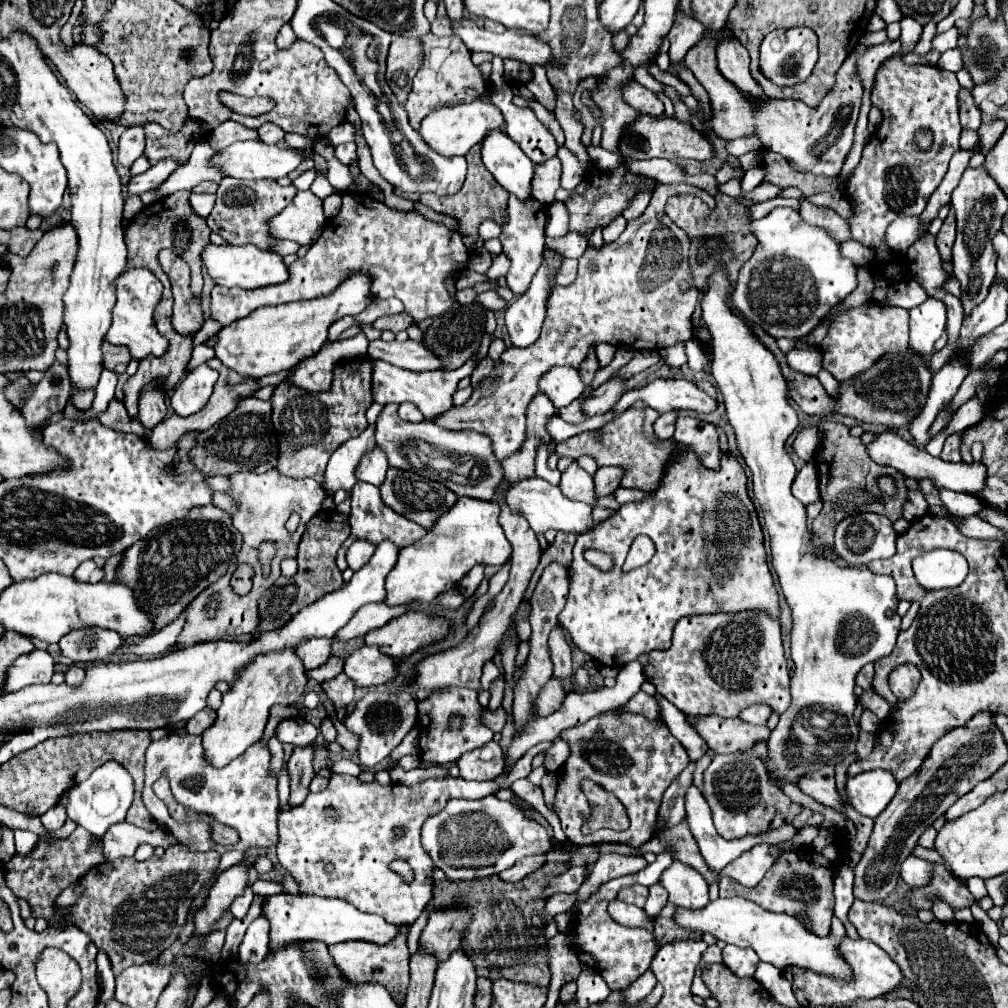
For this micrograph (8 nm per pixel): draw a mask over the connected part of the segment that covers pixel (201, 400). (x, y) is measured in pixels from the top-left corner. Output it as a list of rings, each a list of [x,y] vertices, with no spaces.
[[[200,364],[192,372],[188,372],[186,378],[174,388],[170,396],[174,412],[180,416],[190,416],[202,410],[212,394],[216,380],[218,380],[218,372],[208,368],[206,364]]]

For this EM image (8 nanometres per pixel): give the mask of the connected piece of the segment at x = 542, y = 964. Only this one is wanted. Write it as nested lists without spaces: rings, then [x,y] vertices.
[[[552,850],[548,852],[548,860],[542,868],[530,872],[520,882],[504,882],[498,876],[476,878],[470,882],[436,882],[434,898],[430,900],[432,910],[462,906],[472,910],[472,922],[464,932],[464,952],[472,958],[478,976],[498,980],[506,978],[512,982],[548,986],[550,984],[550,968],[548,968],[548,938],[544,936],[546,924],[540,928],[532,926],[532,912],[544,912],[544,888],[556,878],[556,874],[570,868],[568,860],[572,852]]]

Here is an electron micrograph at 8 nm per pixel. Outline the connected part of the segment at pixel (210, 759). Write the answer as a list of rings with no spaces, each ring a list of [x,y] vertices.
[[[294,648],[282,652],[262,654],[252,664],[248,664],[232,684],[232,690],[222,696],[222,706],[218,708],[216,722],[212,728],[202,732],[202,748],[208,764],[222,768],[234,758],[238,758],[246,748],[262,738],[264,726],[268,722],[268,712],[272,704],[294,704],[304,692],[308,678],[304,676],[304,666],[296,658]]]

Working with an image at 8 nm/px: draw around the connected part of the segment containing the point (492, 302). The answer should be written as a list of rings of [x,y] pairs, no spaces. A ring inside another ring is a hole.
[[[486,290],[486,292],[476,294],[476,302],[480,306],[484,306],[484,308],[490,308],[490,310],[498,310],[498,308],[504,308],[506,306],[506,302],[500,296],[496,296],[494,290]]]

